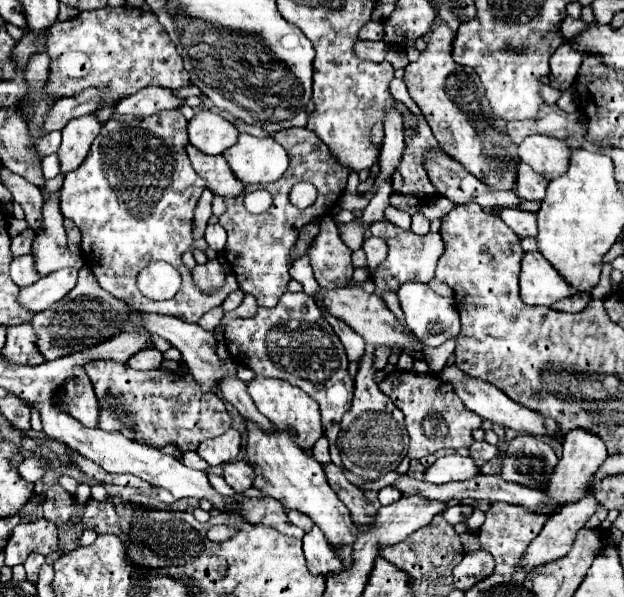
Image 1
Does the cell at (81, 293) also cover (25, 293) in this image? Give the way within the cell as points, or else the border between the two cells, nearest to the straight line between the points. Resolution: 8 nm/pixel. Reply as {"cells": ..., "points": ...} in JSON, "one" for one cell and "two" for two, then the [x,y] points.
{"cells":"two","points":[[34,313],[43,312],[50,308],[54,302],[64,298],[74,288],[79,269]]}

